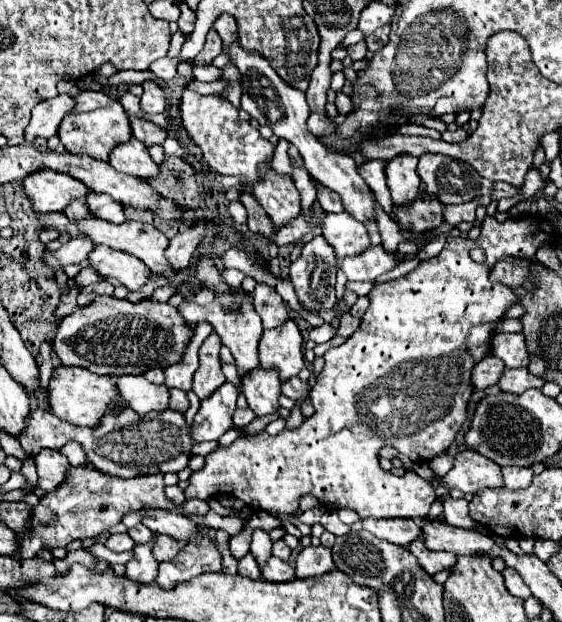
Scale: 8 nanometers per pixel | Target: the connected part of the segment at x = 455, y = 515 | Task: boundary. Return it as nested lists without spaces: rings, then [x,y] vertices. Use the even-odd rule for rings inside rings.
[[[438,484],[438,496],[446,498],[444,518],[446,518],[448,524],[480,532],[480,524],[468,516],[468,502],[466,500],[452,500],[450,494],[448,494],[448,488],[442,488],[442,484]]]

